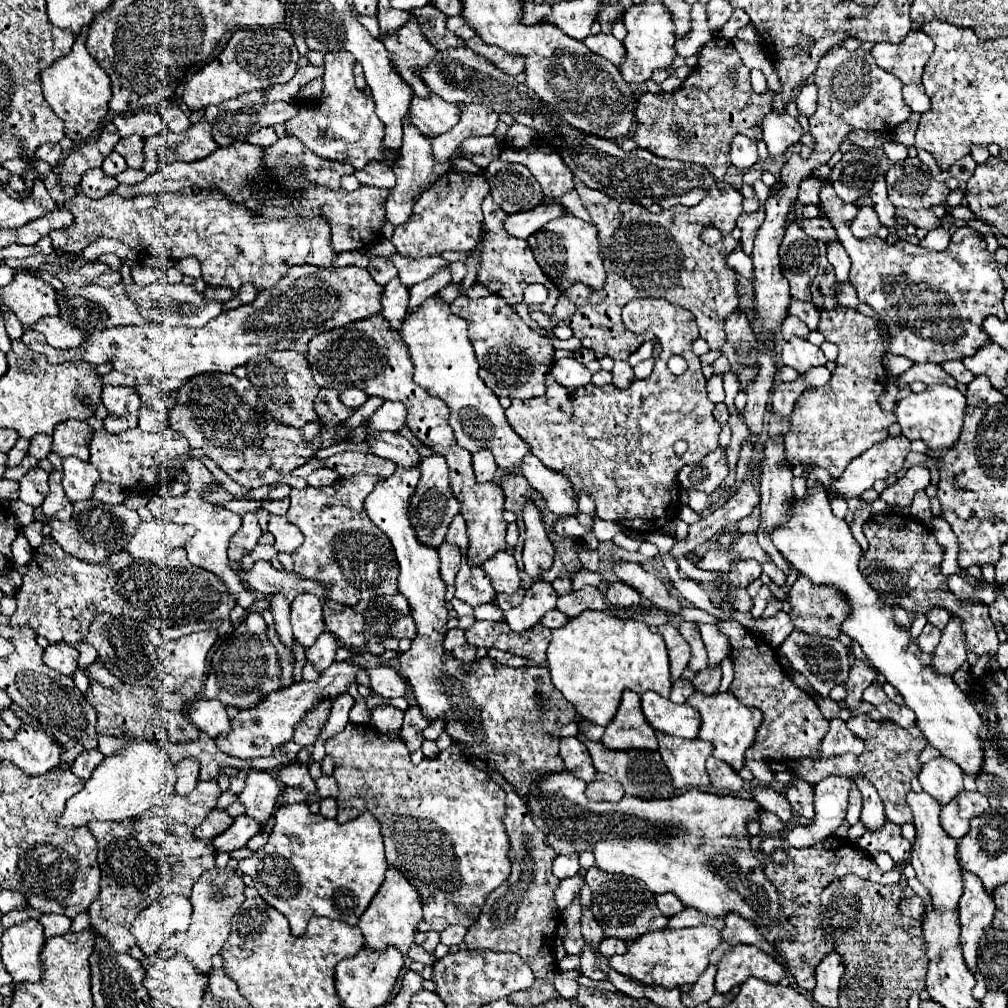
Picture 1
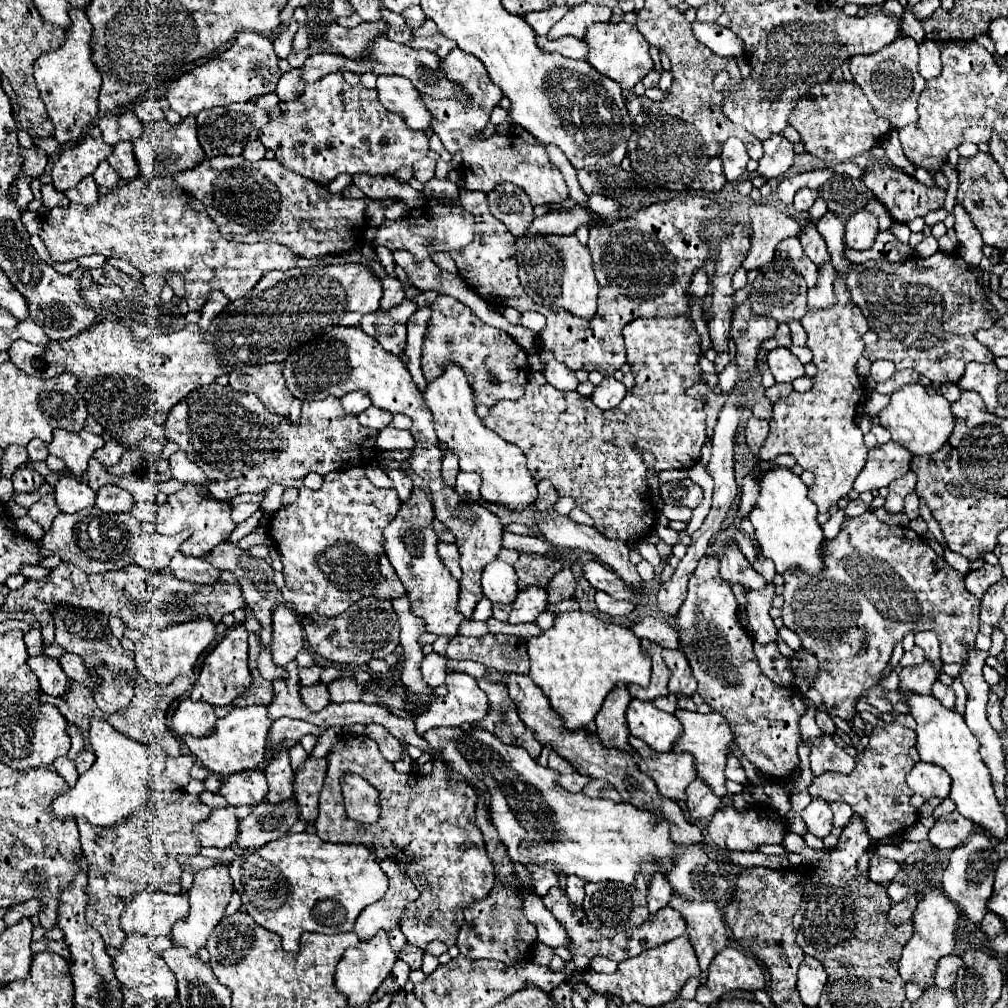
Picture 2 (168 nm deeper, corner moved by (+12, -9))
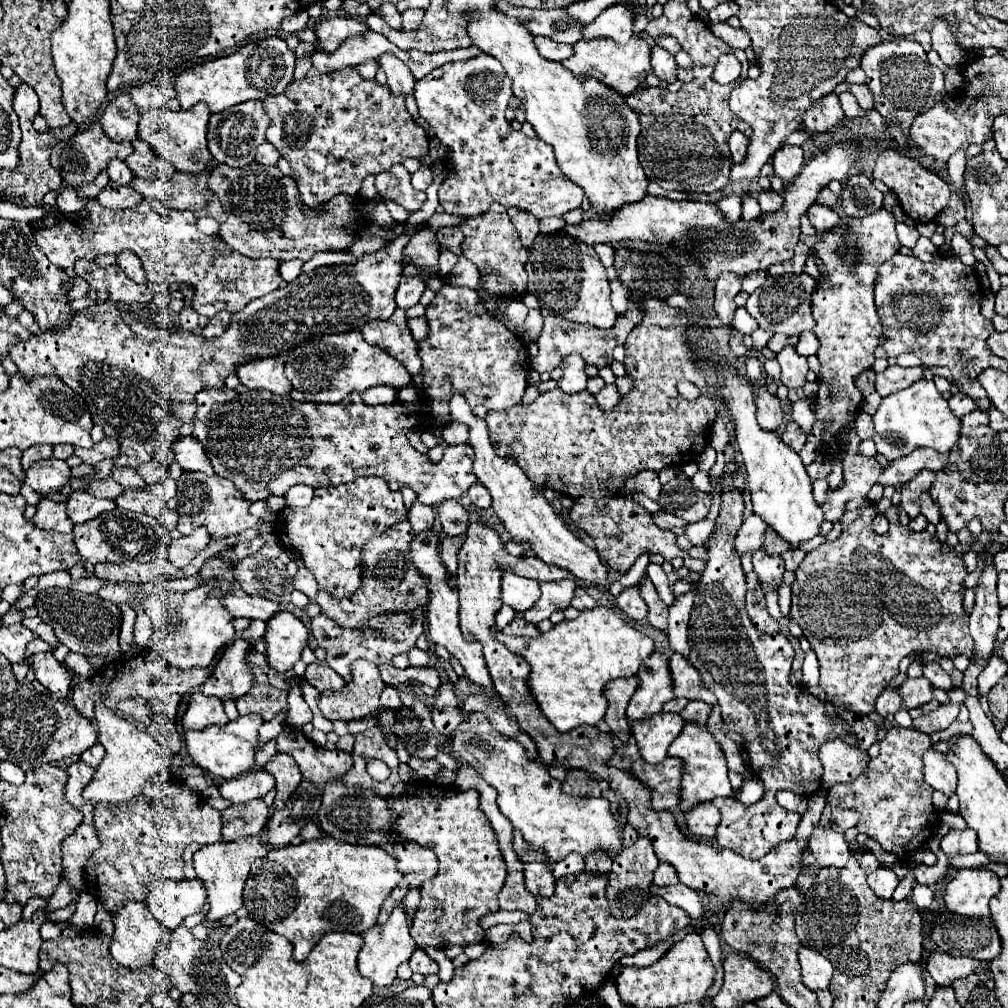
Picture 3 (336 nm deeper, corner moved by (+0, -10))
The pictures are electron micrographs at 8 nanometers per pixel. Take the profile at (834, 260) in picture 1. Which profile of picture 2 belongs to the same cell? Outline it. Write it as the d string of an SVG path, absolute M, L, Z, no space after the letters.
M807 222L807 224L805 224L805 230L803 230L803 234L799 236L799 240L801 240L801 244L803 244L805 254L807 254L817 266L829 262L829 252L827 252L827 246L825 246L825 240L823 240L821 234L817 232L815 222Z

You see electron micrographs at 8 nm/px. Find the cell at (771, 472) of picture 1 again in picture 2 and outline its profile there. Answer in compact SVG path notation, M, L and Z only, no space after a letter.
M751 416L747 420L745 438L747 438L747 446L749 446L753 458L757 458L767 434L769 434L769 422L767 420L761 420L761 418L755 418L755 416Z

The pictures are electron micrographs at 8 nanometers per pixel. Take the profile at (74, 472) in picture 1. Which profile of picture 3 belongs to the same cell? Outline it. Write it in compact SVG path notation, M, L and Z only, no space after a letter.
M75 491L67 501L67 515L75 525L87 523L87 521L95 519L97 515L101 515L105 511L113 511L113 509L115 509L115 501L97 499L83 491Z

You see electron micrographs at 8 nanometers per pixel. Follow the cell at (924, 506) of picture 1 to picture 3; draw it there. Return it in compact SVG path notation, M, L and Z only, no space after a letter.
M927 491L921 495L921 513L923 513L923 515L927 517L927 521L933 523L933 525L937 525L937 523L941 521L939 507L937 507L937 503L931 499L931 495L929 495Z

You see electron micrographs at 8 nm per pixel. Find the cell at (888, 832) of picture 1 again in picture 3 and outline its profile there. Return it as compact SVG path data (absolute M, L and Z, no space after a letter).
M877 869L871 875L867 875L867 883L869 883L869 887L875 891L875 895L879 899L891 899L891 895L893 895L899 879L889 869Z

